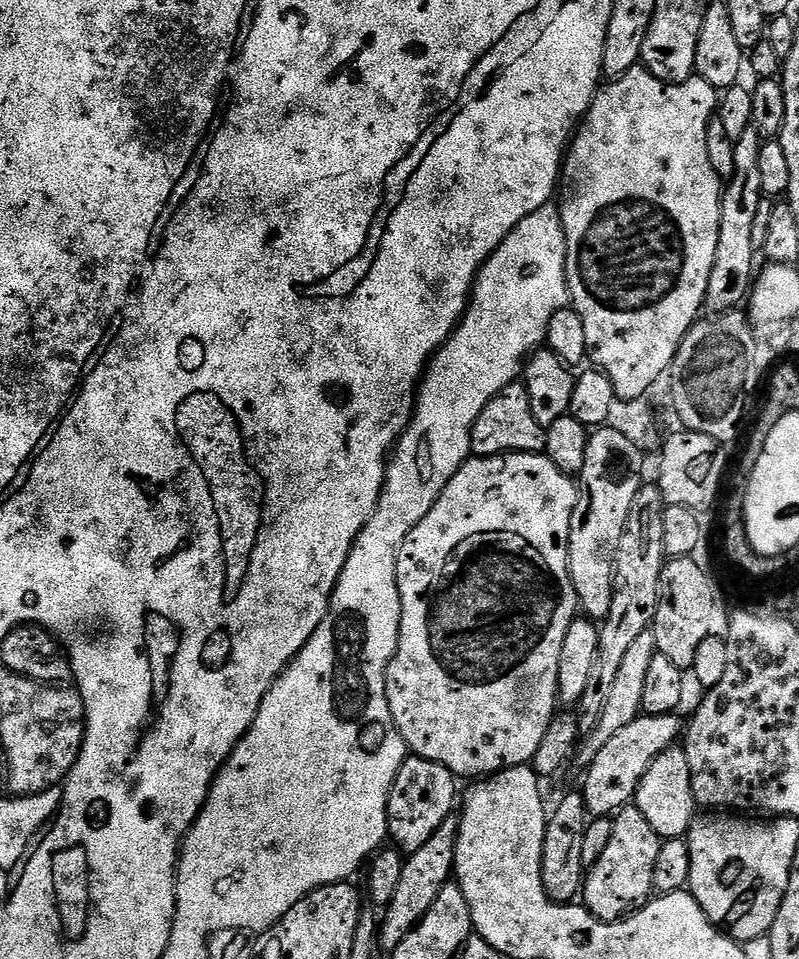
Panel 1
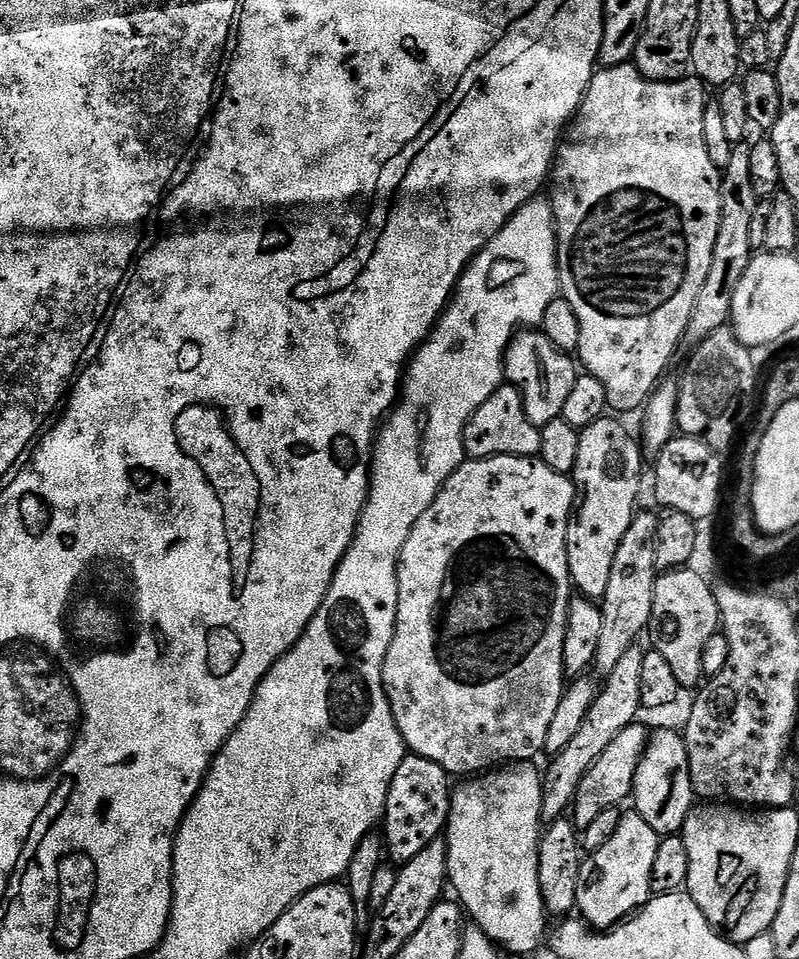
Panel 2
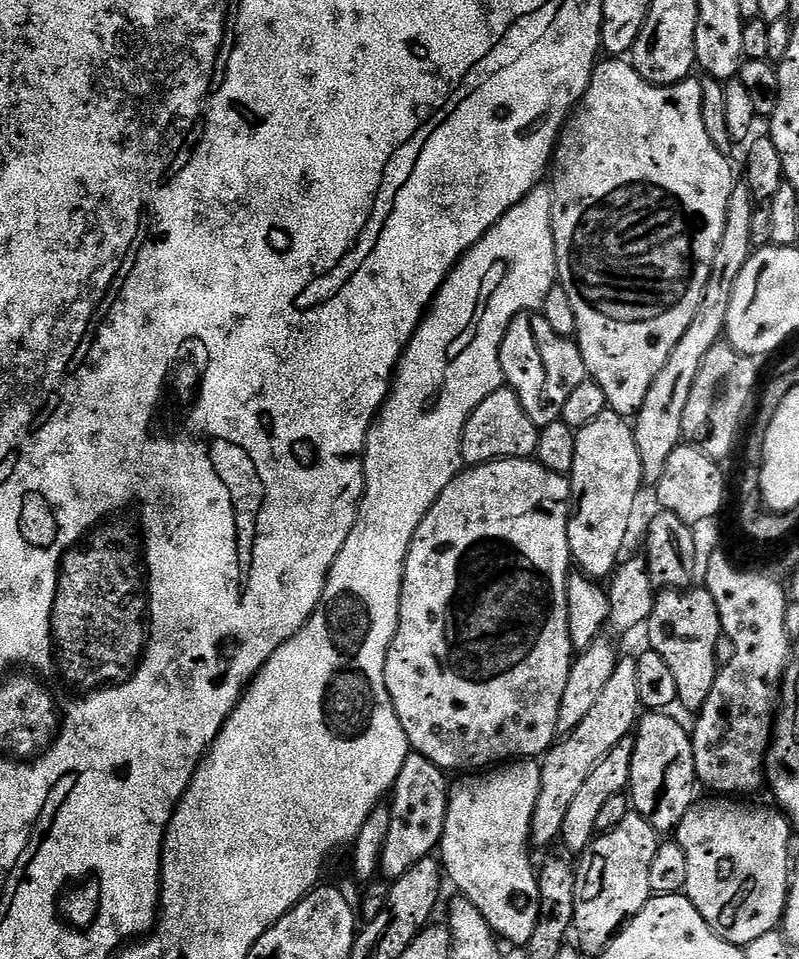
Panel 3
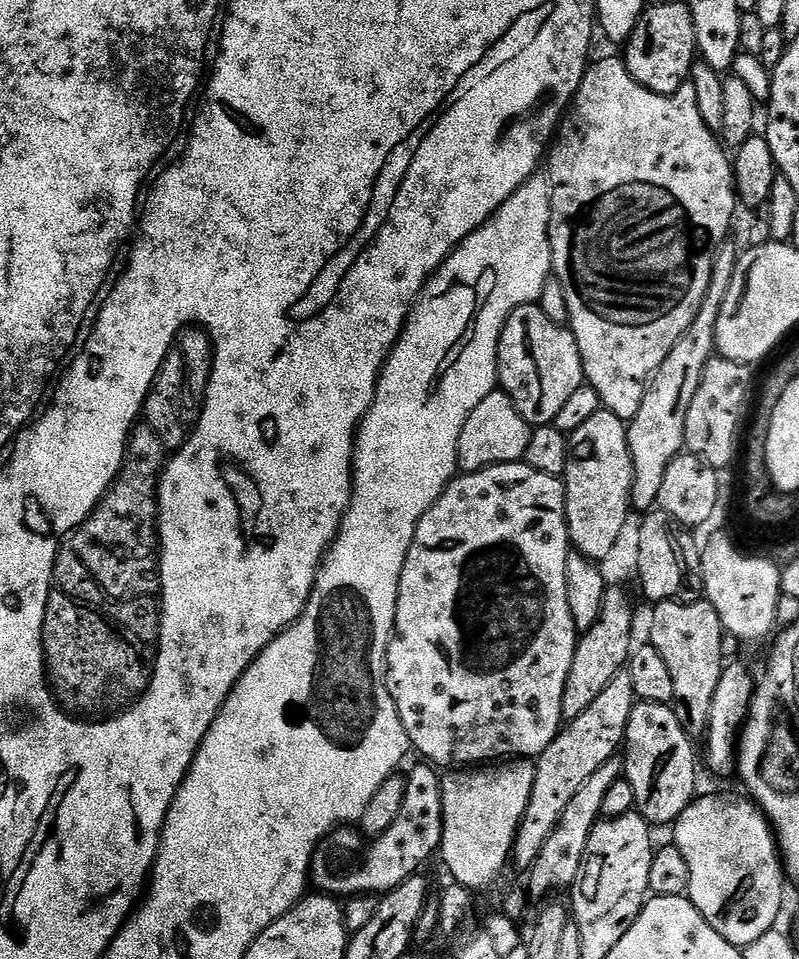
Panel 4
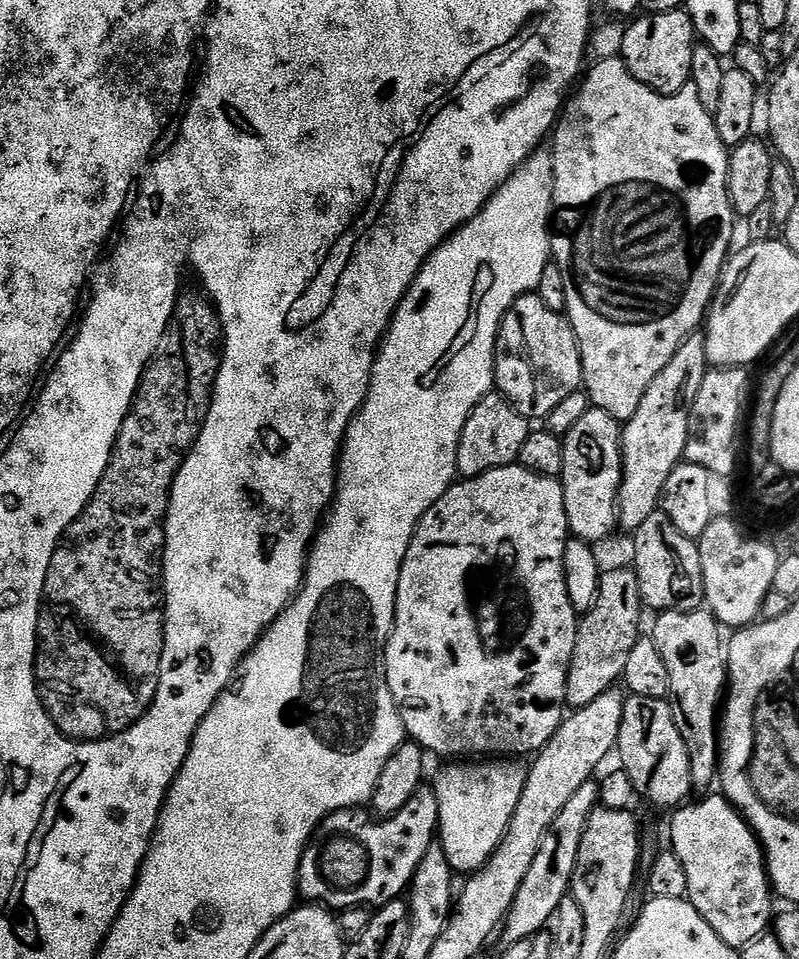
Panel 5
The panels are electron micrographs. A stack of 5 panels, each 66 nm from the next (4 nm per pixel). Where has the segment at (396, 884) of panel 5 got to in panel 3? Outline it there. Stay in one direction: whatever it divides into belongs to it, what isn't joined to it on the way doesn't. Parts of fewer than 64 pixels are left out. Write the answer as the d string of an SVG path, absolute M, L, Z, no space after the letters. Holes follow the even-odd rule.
M409 751L390 800L390 834L386 838L384 852L380 855L380 872L388 875L388 878L406 874L406 870L410 870L414 862L433 855L439 849L446 826L450 787L450 780L444 776L447 776L445 769L430 762L430 758L426 758L421 752Z

